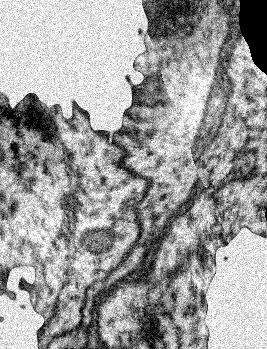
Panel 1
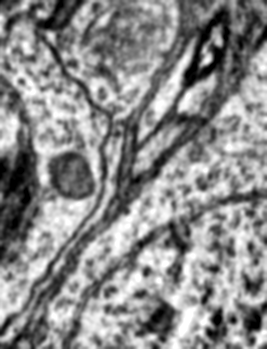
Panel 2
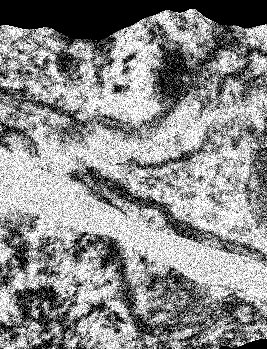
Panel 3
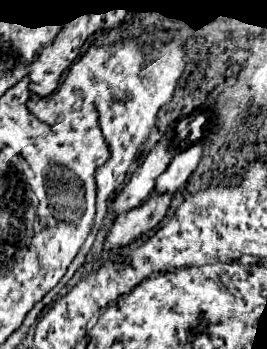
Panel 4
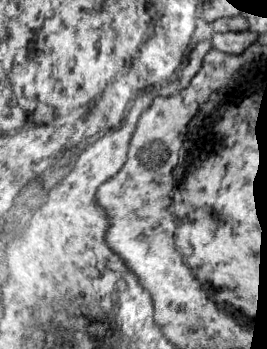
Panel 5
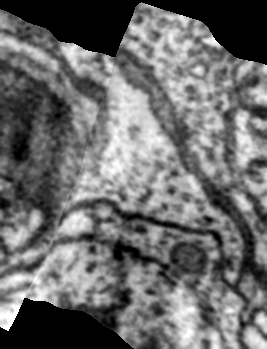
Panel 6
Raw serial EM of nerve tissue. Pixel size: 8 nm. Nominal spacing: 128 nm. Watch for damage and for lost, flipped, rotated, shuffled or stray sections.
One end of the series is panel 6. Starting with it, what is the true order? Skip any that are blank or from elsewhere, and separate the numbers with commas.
6, 3, 1, 5, 2, 4

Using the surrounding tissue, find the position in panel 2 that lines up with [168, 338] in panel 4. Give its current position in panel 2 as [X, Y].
[187, 307]

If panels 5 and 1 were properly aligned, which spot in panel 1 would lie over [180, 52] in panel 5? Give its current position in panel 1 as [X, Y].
[98, 324]

